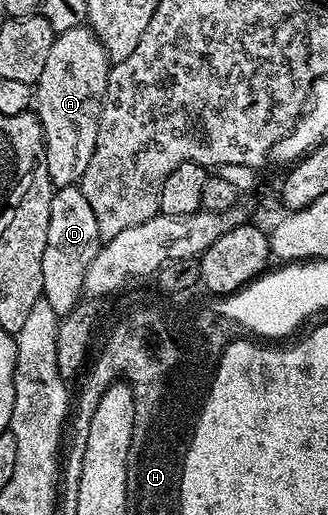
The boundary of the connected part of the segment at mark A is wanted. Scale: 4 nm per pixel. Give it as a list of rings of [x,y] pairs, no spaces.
[[[70,28],[56,35],[53,50],[49,50],[49,58],[45,62],[45,71],[33,88],[33,111],[43,127],[49,178],[56,189],[78,185],[85,174],[85,166],[89,166],[89,158],[93,158],[93,150],[97,146],[99,115],[103,109],[103,95],[107,89],[108,71],[107,52],[90,28]]]

